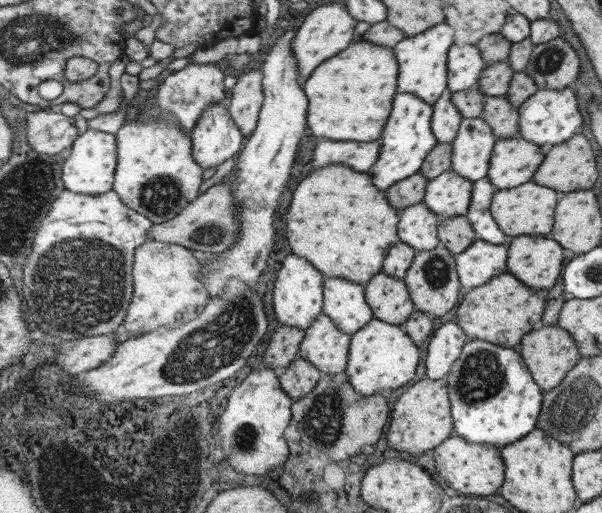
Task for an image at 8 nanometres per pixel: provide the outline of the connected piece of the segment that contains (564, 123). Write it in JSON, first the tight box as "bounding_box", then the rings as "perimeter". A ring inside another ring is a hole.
{"bounding_box":[516,86,582,146],"perimeter":[[[571,86],[560,90],[538,90],[519,105],[517,112],[518,131],[516,134],[538,146],[558,145],[578,133],[582,125],[582,115],[578,110],[578,103]]]}

